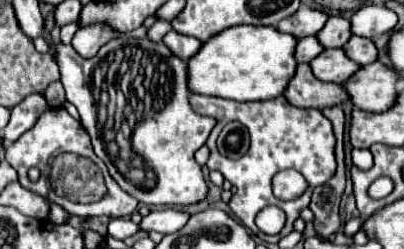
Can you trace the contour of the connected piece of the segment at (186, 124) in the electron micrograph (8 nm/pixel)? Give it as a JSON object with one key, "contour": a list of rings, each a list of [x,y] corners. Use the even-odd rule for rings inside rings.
{"contour":[[[116,39],[112,41],[112,51],[100,49],[92,59],[76,55],[72,45],[54,43],[54,59],[60,67],[60,81],[66,89],[66,99],[78,109],[80,123],[92,139],[94,153],[106,163],[110,175],[126,193],[146,205],[174,207],[194,205],[208,197],[208,183],[202,167],[194,159],[194,151],[206,143],[216,121],[192,111],[188,103],[190,91],[186,87],[186,63],[182,59],[176,59],[162,43],[156,45],[148,39],[132,39],[130,45],[128,39]],[[136,165],[142,165],[142,171],[136,173],[138,177],[130,175]]]}

